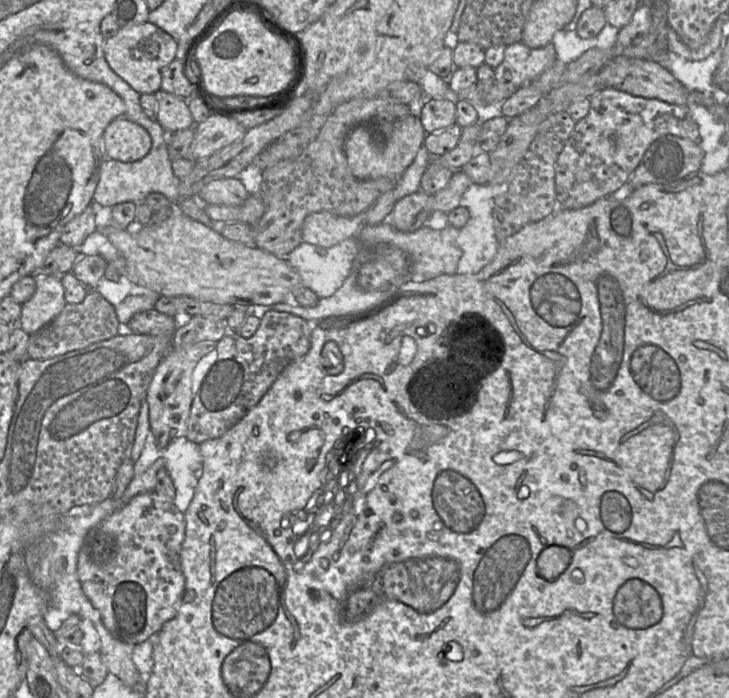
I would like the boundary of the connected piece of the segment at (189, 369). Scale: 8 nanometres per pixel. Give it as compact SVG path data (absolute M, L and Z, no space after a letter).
M200 342L172 349L159 363L145 397L149 407L150 429L158 448L164 449L171 441L186 436L192 404L192 373L198 362L215 349L216 343Z

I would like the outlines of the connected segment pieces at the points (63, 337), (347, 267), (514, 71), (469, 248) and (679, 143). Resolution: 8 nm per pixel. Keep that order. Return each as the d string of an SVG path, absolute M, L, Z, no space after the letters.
M87 293L82 302L66 303L54 320L29 335L27 357L35 360L51 359L110 339L119 335L123 329L118 321L115 308L100 293Z
M353 236L347 239L342 240L341 242L329 247L329 248L323 248L323 247L318 247L306 242L301 242L293 251L291 251L286 257L279 257L279 258L286 258L287 262L298 272L298 274L301 277L301 283L308 287L309 289L311 289L318 297L319 299L321 298L327 298L332 296L344 283L344 281L346 280L346 278L349 276L350 272L351 272L351 268L352 268L352 264L353 261L357 255L359 251L359 240L357 236Z
M523 42L506 47L504 60L495 68L495 80L500 84L513 84L519 89L530 84L556 61L553 43L531 48Z
M473 182L462 195L459 205L468 209L470 218L459 230L457 237L457 245L462 251L462 256L458 261L456 272L457 274L475 274L491 262L499 247L492 214L494 207L492 185Z
M666 135L653 142L627 183L634 190L647 184L669 184L679 181L700 170L704 151L699 143L686 138Z

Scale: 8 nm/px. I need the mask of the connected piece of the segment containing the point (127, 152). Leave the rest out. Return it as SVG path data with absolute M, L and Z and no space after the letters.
M125 117L113 120L102 136L104 158L121 162L135 162L144 158L151 146L152 140L147 130Z

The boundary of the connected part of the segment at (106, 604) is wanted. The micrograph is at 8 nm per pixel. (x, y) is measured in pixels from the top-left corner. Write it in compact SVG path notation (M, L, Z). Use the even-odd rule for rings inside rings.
M156 491L145 492L134 496L127 504L112 513L87 533L78 553L77 575L83 592L94 608L100 613L102 623L114 639L126 644L137 645L146 641L152 635L158 635L162 626L175 616L178 601L185 586L185 578L182 572L180 558L184 534L185 518L183 513L176 507L173 500L158 494Z

